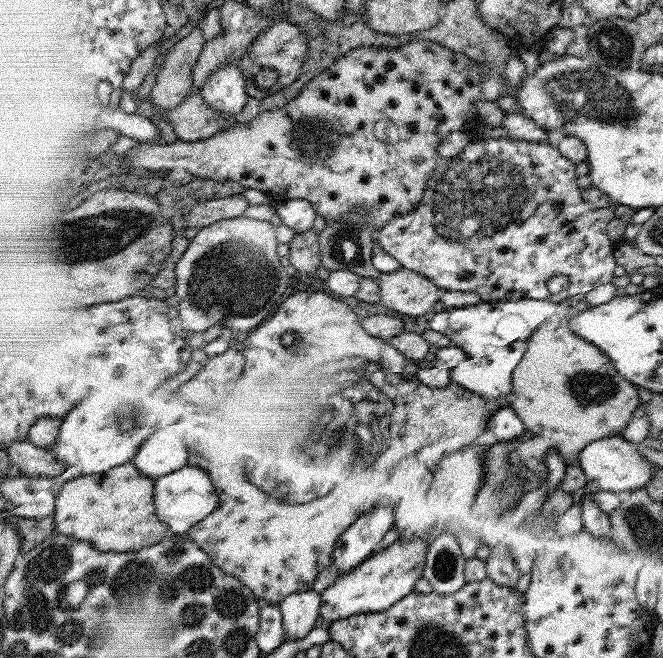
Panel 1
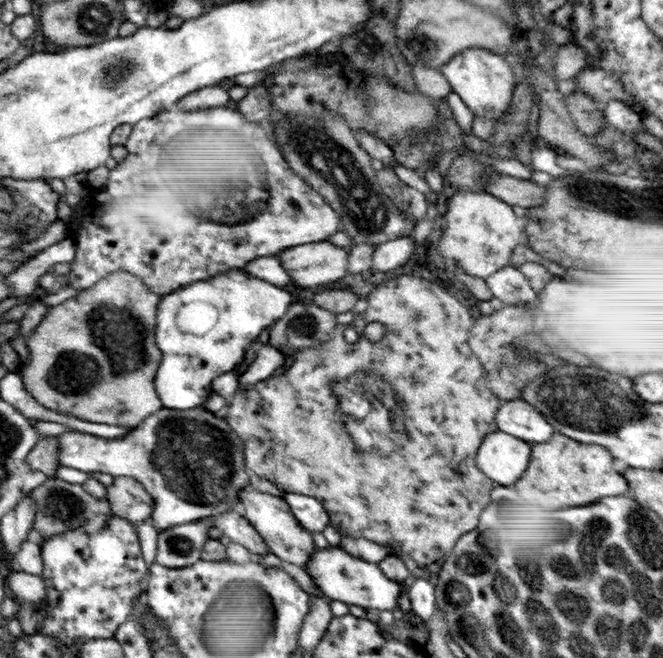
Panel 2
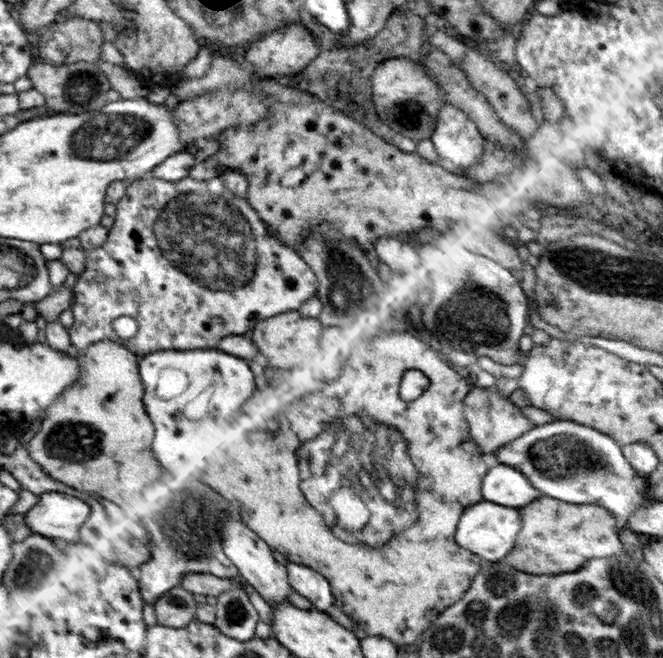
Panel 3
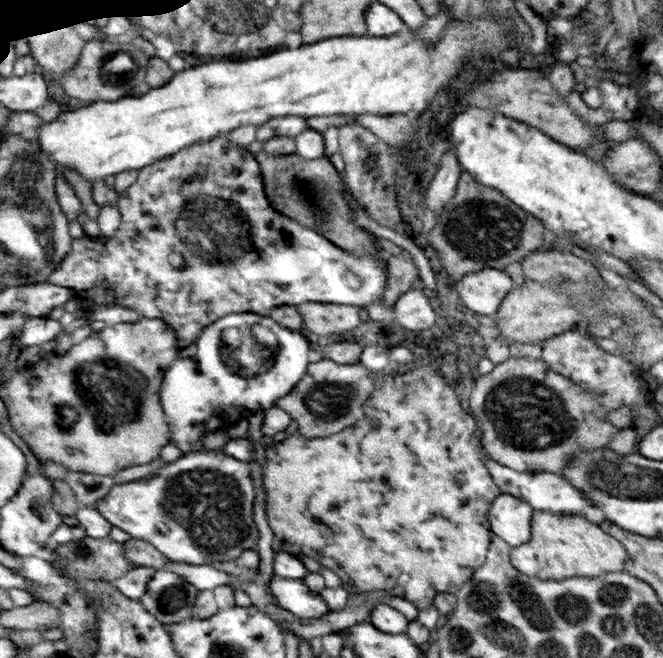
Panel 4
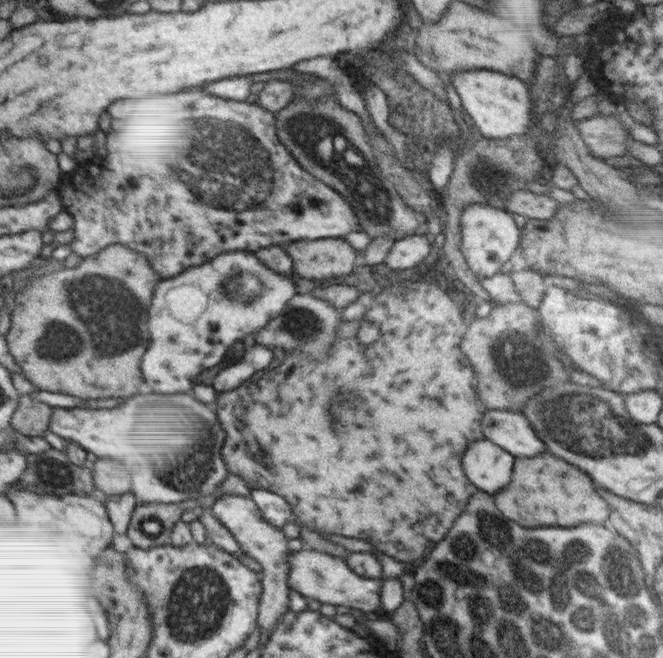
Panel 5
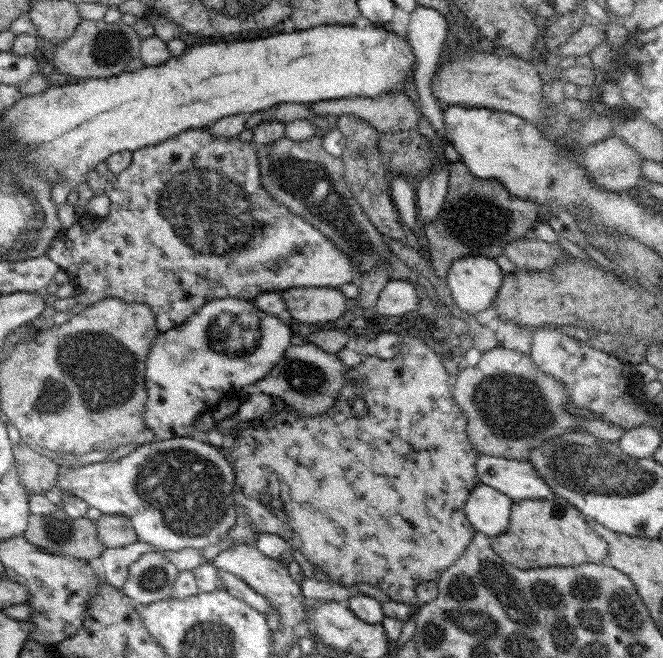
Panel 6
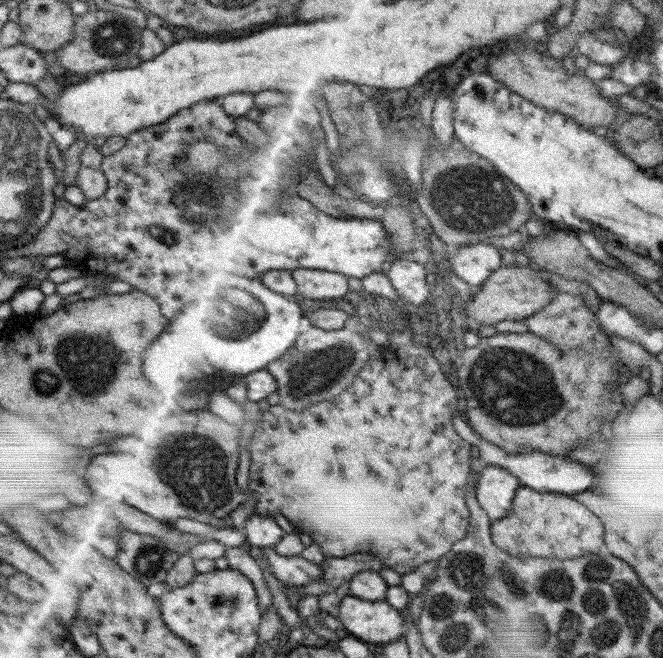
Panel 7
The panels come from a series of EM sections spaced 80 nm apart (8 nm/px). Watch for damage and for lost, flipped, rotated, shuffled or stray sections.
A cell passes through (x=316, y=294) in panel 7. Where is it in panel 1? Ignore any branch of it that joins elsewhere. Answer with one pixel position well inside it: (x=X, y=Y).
(x=413, y=295)

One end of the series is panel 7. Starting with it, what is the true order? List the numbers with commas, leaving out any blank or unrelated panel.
7, 4, 6, 5, 2, 3, 1

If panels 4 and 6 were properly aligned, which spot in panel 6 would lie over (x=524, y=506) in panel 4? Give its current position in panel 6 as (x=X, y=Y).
(x=507, y=497)

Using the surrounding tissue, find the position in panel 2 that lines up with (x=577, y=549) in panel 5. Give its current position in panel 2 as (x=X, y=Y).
(x=604, y=526)

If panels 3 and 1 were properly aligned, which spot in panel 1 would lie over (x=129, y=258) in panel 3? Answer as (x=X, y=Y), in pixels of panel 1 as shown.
(x=555, y=221)

